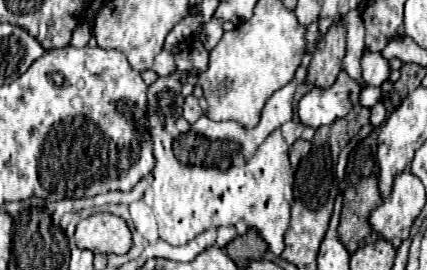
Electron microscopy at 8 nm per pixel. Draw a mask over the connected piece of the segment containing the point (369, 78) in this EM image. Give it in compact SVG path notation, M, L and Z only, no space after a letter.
M365 51L361 59L361 69L363 69L365 85L381 85L389 77L387 59L383 59L381 53Z

